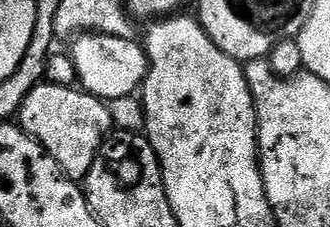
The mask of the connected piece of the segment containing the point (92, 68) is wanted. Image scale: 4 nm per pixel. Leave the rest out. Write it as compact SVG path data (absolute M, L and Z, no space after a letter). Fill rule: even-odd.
M83 34L69 49L71 61L75 63L75 75L82 91L91 93L99 100L123 100L140 91L147 77L147 53L138 39L113 38L98 34Z

